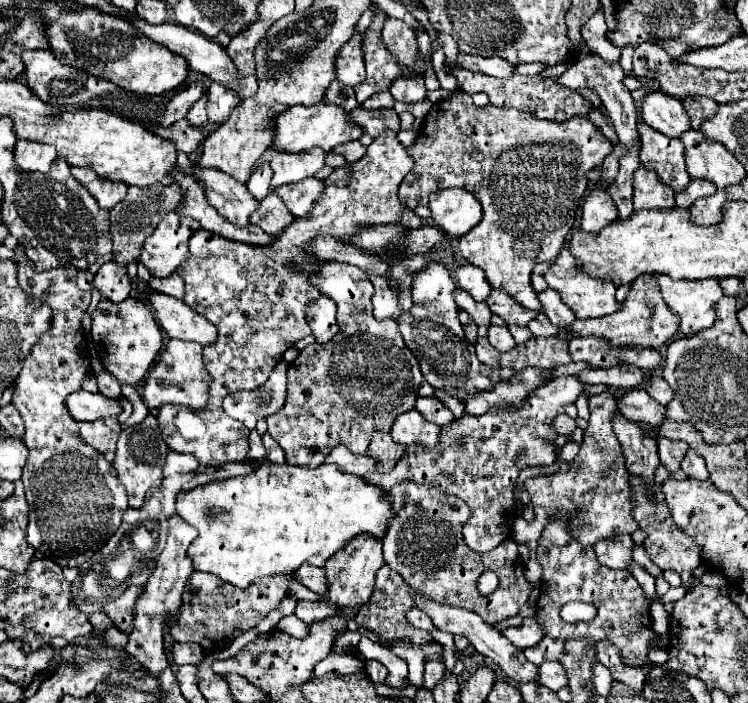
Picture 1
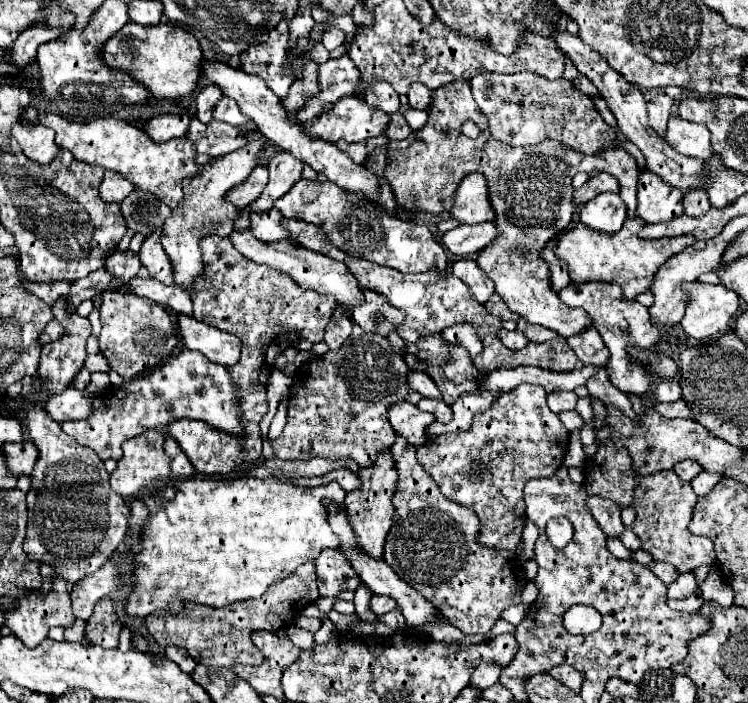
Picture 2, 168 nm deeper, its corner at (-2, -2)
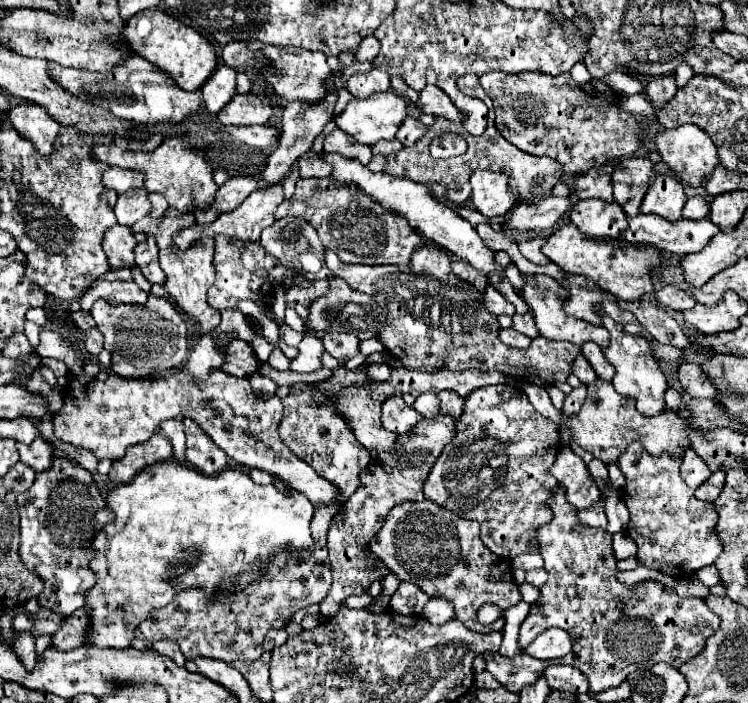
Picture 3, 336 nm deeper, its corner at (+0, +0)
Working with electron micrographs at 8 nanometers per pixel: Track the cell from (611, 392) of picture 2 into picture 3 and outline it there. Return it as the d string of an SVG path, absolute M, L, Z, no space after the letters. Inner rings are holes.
M579 354L573 362L573 374L583 382L583 384L589 384L589 382L595 382L597 380L597 374L595 370L589 366L589 362Z

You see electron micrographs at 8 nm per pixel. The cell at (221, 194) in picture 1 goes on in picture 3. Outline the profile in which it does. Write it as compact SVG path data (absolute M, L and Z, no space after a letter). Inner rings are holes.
M285 216L281 220L275 220L273 226L265 228L261 232L261 246L273 254L283 266L293 268L297 274L303 274L305 280L329 280L333 274L329 272L329 268L325 266L325 256L323 256L323 244L315 232L315 228L301 220L301 218L293 218L293 216Z

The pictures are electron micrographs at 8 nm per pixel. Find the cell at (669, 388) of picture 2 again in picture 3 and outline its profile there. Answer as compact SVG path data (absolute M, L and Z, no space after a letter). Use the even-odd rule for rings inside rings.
M667 388L667 392L665 392L665 404L671 410L679 410L681 404L683 404L683 398L681 398L681 394L675 388Z

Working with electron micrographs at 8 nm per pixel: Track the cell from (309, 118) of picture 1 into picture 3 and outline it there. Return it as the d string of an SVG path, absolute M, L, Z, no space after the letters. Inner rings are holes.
M393 90L389 92L383 92L383 94L373 94L369 98L353 98L347 108L335 116L335 124L337 128L341 128L345 134L353 136L357 142L361 144L375 144L379 142L381 138L385 140L393 140L403 118L407 116L407 110L405 110L405 98L397 96Z

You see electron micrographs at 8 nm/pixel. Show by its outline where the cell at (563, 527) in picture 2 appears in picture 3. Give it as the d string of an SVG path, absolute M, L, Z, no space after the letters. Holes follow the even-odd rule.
M483 386L469 394L457 424L459 428L453 442L445 446L425 478L425 496L461 518L477 520L481 524L481 540L505 560L513 560L523 552L537 552L535 530L553 518L547 508L547 498L557 486L557 480L549 474L549 466L553 466L557 450L561 448L559 426L541 416L525 392L511 386Z

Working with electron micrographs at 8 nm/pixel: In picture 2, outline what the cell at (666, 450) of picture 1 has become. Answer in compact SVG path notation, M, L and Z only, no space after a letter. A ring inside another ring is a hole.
M683 460L683 462L675 464L675 468L673 468L673 470L677 472L677 476L679 476L681 480L691 482L697 474L701 474L701 472L703 472L703 466L701 466L699 462L695 462L695 460Z

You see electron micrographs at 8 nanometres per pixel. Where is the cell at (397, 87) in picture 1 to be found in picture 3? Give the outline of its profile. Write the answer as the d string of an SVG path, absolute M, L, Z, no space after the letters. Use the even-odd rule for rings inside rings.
M425 86L419 92L419 100L417 100L417 110L423 114L433 114L433 116L445 116L449 120L461 122L461 112L453 106L453 102L449 100L449 96L445 92L441 92L437 86Z

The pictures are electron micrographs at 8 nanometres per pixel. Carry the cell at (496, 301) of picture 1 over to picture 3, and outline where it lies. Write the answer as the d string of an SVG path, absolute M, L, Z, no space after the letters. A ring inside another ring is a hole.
M487 286L485 290L485 308L495 316L501 316L501 314L513 316L515 314L515 306L493 286Z

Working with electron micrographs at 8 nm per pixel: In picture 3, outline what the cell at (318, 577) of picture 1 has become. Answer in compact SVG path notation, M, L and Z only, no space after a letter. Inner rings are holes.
M437 416L435 420L421 420L413 426L409 436L399 436L399 442L393 452L383 452L379 456L373 456L373 462L369 470L361 474L361 484L355 490L355 494L345 502L343 514L337 516L337 520L331 522L329 534L327 534L327 548L331 558L331 572L333 572L333 584L325 600L321 602L321 614L331 618L337 614L341 602L349 596L363 594L371 582L381 580L389 570L383 566L381 572L375 572L373 568L367 568L365 556L361 554L363 546L369 544L373 534L381 528L387 512L405 502L405 500L423 500L423 480L433 468L437 456L441 450L453 440L455 434L455 418Z

